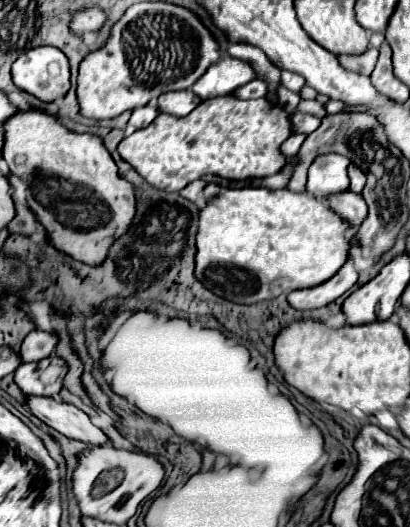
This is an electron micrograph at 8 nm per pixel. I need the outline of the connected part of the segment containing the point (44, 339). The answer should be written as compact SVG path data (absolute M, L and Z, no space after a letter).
M34 328L22 342L22 350L20 350L20 358L22 362L36 362L42 360L46 356L52 354L52 350L58 346L60 336L56 332L46 332L46 330L38 330Z

